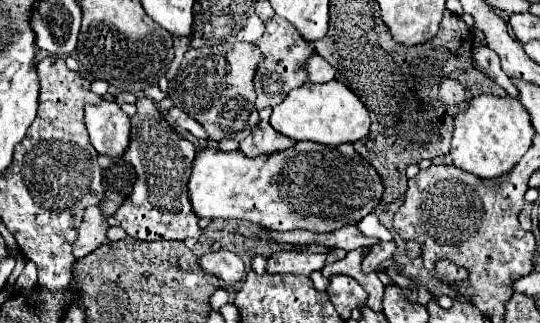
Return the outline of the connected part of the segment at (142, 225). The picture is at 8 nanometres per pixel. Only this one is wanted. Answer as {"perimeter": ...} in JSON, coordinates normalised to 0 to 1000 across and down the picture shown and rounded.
{"perimeter":[[[261,300],[261,307],[254,307],[250,331],[254,331],[254,350],[243,362],[243,437],[239,437],[235,467],[228,474],[228,498],[243,505],[243,517],[250,523],[250,567],[246,567],[246,585],[243,585],[239,610],[198,678],[198,690],[224,703],[239,734],[257,740],[257,746],[294,746],[294,740],[339,746],[346,734],[369,740],[376,709],[369,703],[369,672],[361,672],[361,653],[354,647],[354,622],[346,610],[346,560],[350,560],[350,542],[354,542],[354,505],[365,480],[365,455],[357,443],[350,443],[346,430],[339,430],[302,368],[302,356],[291,344],[291,331],[280,307]]]}

